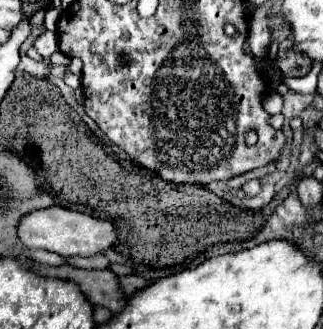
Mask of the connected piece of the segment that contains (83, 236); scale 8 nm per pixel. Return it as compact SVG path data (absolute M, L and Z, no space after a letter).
M61 206L39 208L39 210L29 212L27 216L21 216L17 224L17 234L23 246L49 250L61 256L95 256L109 250L117 240L117 232L111 222L97 220L87 214L73 212Z

